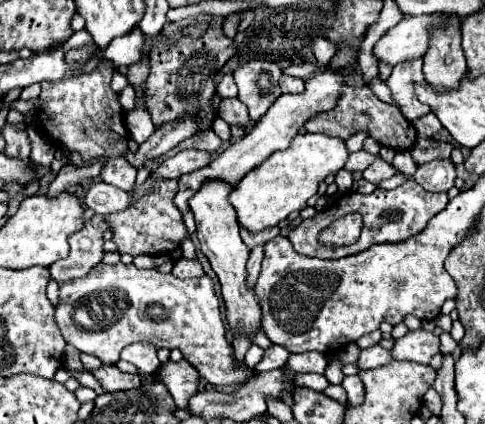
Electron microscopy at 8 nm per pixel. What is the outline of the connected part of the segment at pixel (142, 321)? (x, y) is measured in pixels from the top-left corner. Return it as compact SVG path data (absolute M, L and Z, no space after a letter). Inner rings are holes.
M167 255L155 257L153 269L137 269L133 263L101 263L83 279L63 283L59 289L61 303L55 309L55 319L63 331L63 339L79 351L97 355L103 363L111 365L119 361L119 353L127 345L151 341L157 347L179 349L199 371L201 379L211 385L235 387L251 381L255 371L237 363L233 347L227 343L213 281L207 275L199 279L177 279L171 277L171 273L163 275L157 271L163 261L167 261ZM79 309L89 313L89 325L81 323Z

